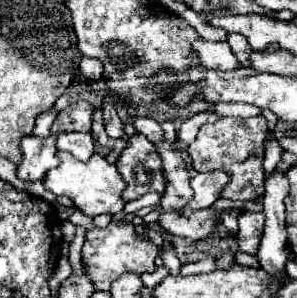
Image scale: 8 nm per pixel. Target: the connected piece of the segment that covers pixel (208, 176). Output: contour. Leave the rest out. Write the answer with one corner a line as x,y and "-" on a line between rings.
213,170
213,172
197,172
191,178
191,188
193,188
193,200
181,210
181,214
191,214
201,208
209,208
217,198
223,186
227,184
227,174
223,170

